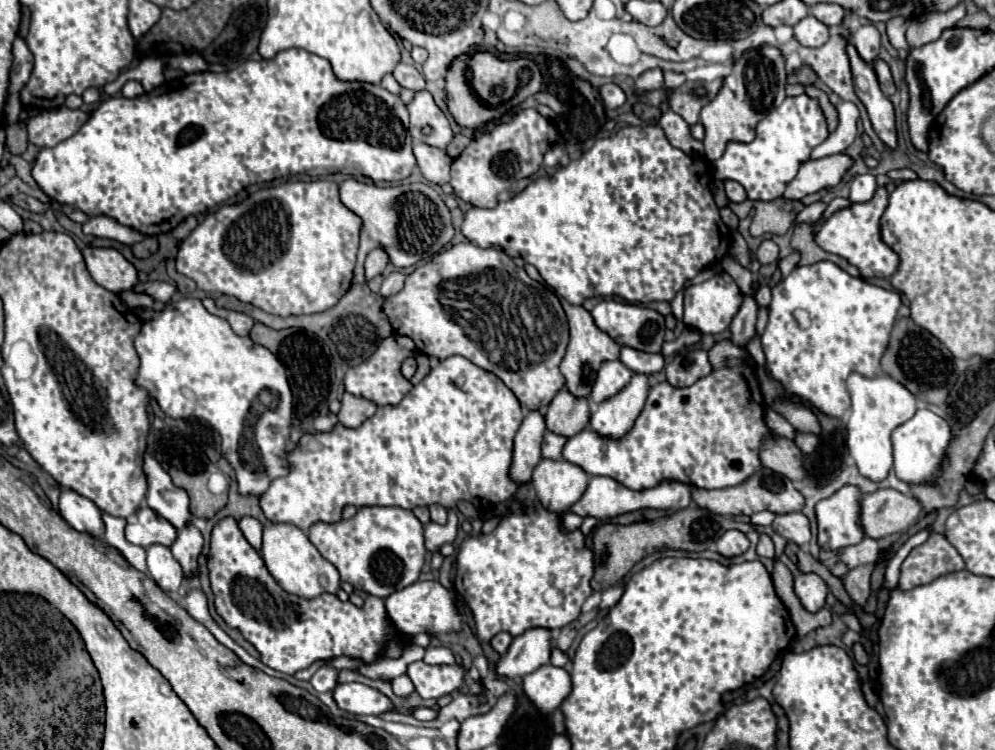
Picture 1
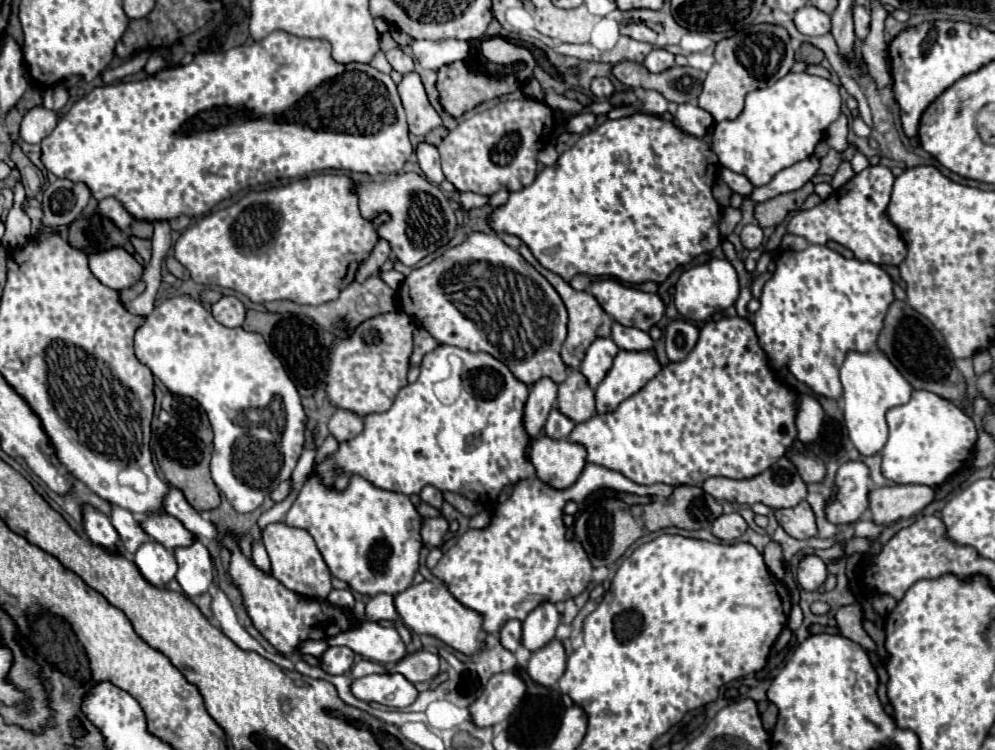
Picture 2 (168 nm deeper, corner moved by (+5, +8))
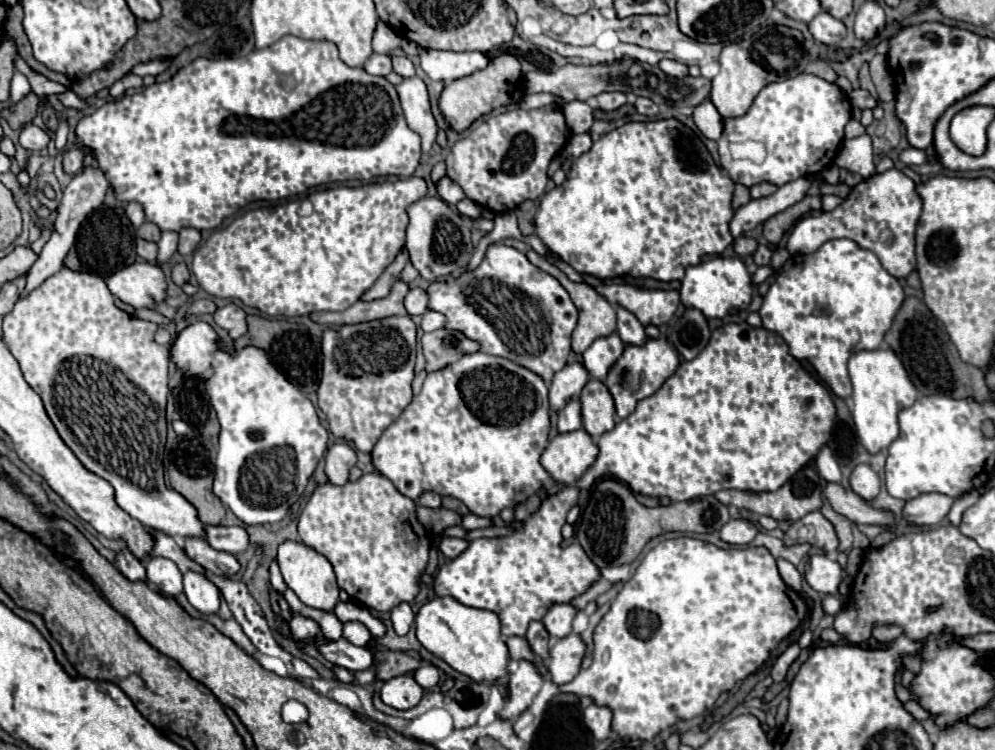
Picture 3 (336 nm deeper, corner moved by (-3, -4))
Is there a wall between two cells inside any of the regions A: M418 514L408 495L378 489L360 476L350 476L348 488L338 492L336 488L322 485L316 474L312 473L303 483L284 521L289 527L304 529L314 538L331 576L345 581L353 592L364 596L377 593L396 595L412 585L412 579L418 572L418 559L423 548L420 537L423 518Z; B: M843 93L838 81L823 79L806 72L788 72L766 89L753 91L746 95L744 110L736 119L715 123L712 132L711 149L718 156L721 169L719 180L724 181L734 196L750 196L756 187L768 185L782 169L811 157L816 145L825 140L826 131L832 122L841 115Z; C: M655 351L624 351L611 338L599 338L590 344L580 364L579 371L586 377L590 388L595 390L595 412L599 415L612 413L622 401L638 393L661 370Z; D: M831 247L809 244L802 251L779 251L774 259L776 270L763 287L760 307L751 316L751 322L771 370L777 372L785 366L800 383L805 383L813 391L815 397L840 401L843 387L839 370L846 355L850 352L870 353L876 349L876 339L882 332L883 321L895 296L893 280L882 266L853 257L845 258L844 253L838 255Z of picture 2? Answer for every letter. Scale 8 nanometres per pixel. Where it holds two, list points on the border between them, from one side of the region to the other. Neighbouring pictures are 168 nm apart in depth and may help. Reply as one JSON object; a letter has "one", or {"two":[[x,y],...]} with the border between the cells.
{"A":"one","B":{"two":[[721,168],[725,166],[735,172],[740,172],[754,187]]},"C":{"two":[[620,350],[613,358],[611,366],[595,387],[595,390]]},"D":"one"}

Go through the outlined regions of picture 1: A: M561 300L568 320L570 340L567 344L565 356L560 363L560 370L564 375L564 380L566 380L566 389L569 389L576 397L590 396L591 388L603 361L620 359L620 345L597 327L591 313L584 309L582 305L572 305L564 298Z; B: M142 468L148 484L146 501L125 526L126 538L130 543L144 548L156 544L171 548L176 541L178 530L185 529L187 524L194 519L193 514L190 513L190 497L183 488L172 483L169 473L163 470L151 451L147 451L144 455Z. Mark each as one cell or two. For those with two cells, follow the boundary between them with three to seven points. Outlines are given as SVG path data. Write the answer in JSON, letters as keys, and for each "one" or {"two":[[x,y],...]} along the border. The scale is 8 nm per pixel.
{"A":"one","B":{"two":[[144,505],[152,508],[164,517],[177,530]]}}

